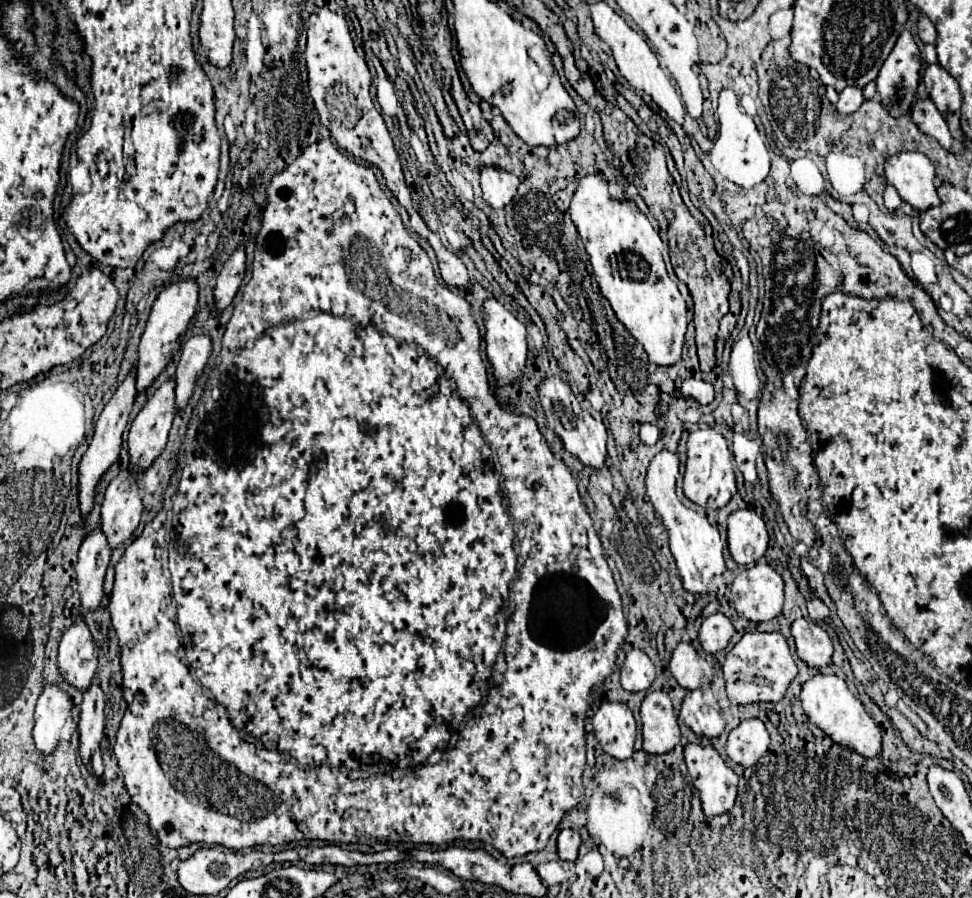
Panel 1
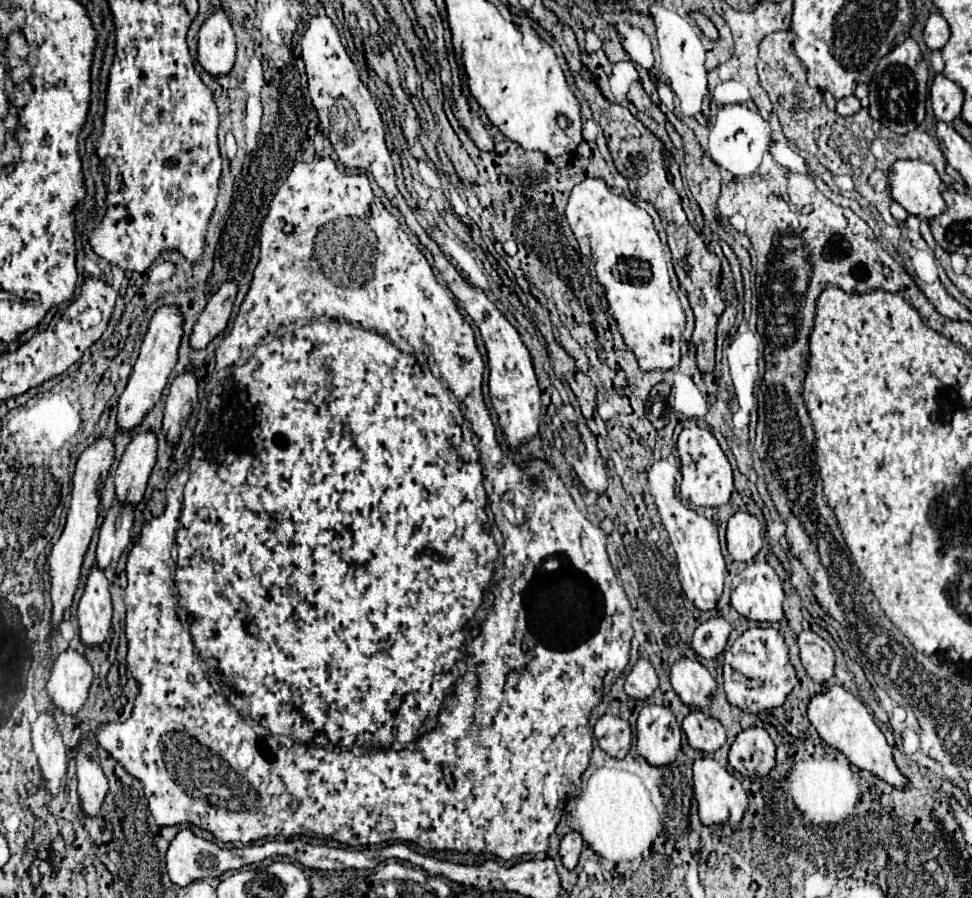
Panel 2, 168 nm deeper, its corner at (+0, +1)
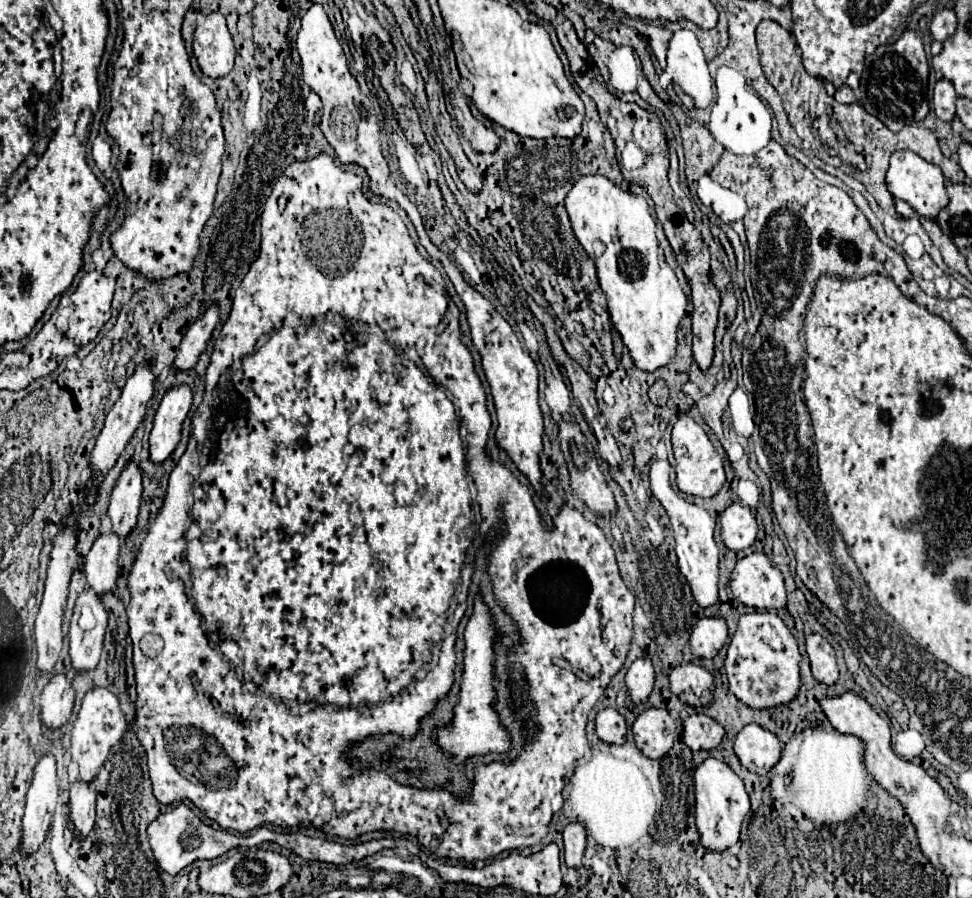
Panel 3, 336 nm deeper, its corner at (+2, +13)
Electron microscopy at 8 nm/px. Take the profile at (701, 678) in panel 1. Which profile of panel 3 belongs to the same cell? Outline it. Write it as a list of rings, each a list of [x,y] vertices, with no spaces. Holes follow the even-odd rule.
[[[681,664],[671,676],[671,692],[693,708],[705,708],[713,702],[713,676],[699,664]]]

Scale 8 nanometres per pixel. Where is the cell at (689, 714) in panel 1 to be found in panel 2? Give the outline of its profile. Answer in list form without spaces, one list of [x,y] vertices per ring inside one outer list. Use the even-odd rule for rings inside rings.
[[[693,708],[683,724],[681,724],[683,732],[687,734],[687,740],[691,744],[691,748],[701,750],[701,752],[715,752],[725,744],[725,728],[719,720],[715,720],[713,716],[705,714],[699,708]]]

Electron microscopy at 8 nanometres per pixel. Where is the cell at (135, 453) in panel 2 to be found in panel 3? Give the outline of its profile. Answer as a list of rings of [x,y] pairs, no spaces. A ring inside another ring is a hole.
[[[131,460],[111,492],[111,504],[107,512],[113,524],[111,532],[117,534],[121,540],[127,538],[129,532],[137,526],[141,492],[141,468],[135,460]]]

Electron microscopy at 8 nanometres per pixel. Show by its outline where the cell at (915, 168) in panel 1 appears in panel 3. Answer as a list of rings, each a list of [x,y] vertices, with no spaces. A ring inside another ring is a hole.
[[[901,150],[891,156],[891,166],[887,170],[887,190],[893,194],[893,198],[905,200],[917,214],[921,214],[923,218],[929,218],[929,220],[935,220],[939,216],[941,208],[945,208],[945,204],[949,204],[941,168],[923,160],[921,156],[917,156],[911,150]]]

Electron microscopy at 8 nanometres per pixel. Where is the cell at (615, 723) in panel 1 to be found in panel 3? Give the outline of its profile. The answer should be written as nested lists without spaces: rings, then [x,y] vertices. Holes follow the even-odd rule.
[[[613,708],[599,710],[599,714],[595,718],[595,732],[603,742],[625,744],[625,734],[627,734],[625,718]]]

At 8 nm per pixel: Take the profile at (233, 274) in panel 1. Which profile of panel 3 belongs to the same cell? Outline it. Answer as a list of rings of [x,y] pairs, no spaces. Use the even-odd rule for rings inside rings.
[[[211,306],[195,324],[189,326],[189,330],[185,332],[183,342],[179,346],[175,364],[173,364],[173,368],[177,372],[187,372],[197,364],[201,352],[207,348],[207,344],[211,340],[211,332],[217,326],[217,322],[219,322],[219,310],[217,310],[217,306]]]

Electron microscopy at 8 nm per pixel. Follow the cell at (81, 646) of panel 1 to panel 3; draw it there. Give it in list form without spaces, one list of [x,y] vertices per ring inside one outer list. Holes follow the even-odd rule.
[[[55,674],[41,696],[41,724],[51,730],[65,726],[73,710],[73,700],[75,690],[71,680],[63,674]]]

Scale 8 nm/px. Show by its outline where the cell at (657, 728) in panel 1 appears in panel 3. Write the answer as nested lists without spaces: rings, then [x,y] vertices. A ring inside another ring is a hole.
[[[649,708],[633,724],[635,744],[647,758],[663,758],[673,746],[675,728],[675,720],[667,710]]]

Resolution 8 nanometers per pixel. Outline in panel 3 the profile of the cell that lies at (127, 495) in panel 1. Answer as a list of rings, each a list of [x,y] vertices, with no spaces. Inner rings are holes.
[[[101,534],[93,548],[87,554],[85,560],[85,574],[87,584],[97,592],[97,596],[103,596],[113,590],[117,578],[119,578],[119,538],[115,534]]]

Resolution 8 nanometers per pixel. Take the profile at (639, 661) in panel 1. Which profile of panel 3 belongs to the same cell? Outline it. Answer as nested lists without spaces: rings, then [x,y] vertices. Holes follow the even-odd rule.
[[[639,658],[631,664],[631,668],[627,670],[625,682],[627,682],[627,692],[633,704],[641,704],[649,698],[653,690],[653,680],[655,680],[655,672],[649,658]]]

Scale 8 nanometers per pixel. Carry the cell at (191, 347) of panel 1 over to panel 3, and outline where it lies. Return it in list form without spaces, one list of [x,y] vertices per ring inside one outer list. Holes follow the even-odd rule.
[[[189,386],[171,388],[155,412],[153,430],[149,434],[149,454],[153,464],[165,462],[179,444],[181,424],[191,408]]]

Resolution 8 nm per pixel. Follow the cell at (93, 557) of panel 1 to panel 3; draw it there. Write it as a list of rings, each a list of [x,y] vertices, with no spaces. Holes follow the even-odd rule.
[[[93,590],[79,594],[69,628],[69,660],[75,672],[91,672],[95,670],[103,636],[107,630],[107,614]]]

